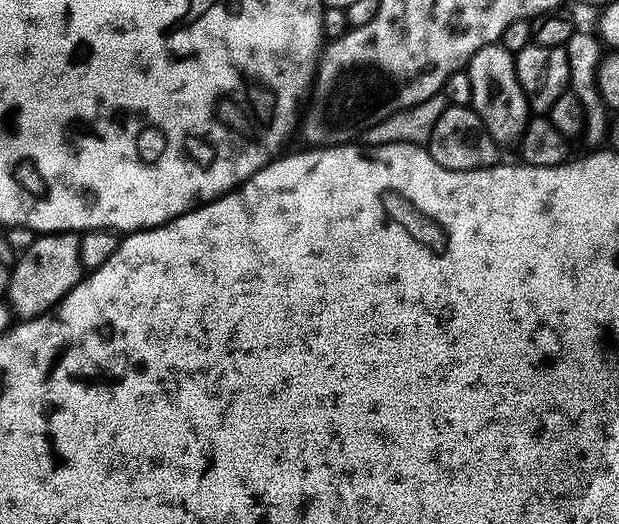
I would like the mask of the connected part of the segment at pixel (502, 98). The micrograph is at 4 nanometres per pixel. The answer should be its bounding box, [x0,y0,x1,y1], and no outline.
[467,43,531,147]

